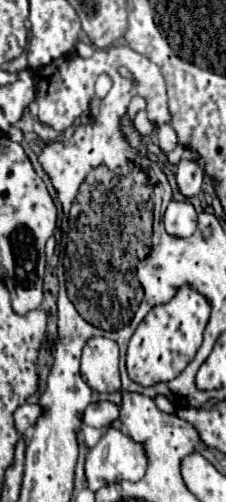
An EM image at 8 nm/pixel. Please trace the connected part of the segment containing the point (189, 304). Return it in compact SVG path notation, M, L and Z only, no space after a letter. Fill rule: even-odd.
M180 287L170 303L152 307L128 343L126 367L130 379L136 383L160 383L180 375L202 345L208 319L210 303L200 291L194 291L194 287Z

